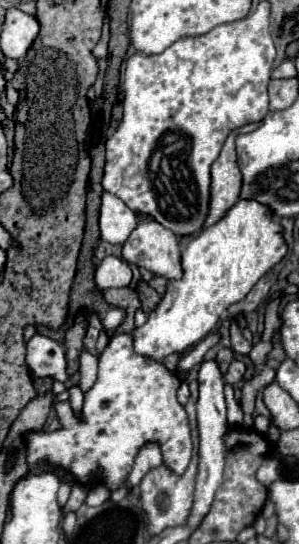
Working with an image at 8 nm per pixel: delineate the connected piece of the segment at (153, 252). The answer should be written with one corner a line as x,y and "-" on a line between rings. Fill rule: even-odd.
138,215
138,225
126,239
122,257
124,261
148,269
160,277
182,277
182,247
178,237
148,217

